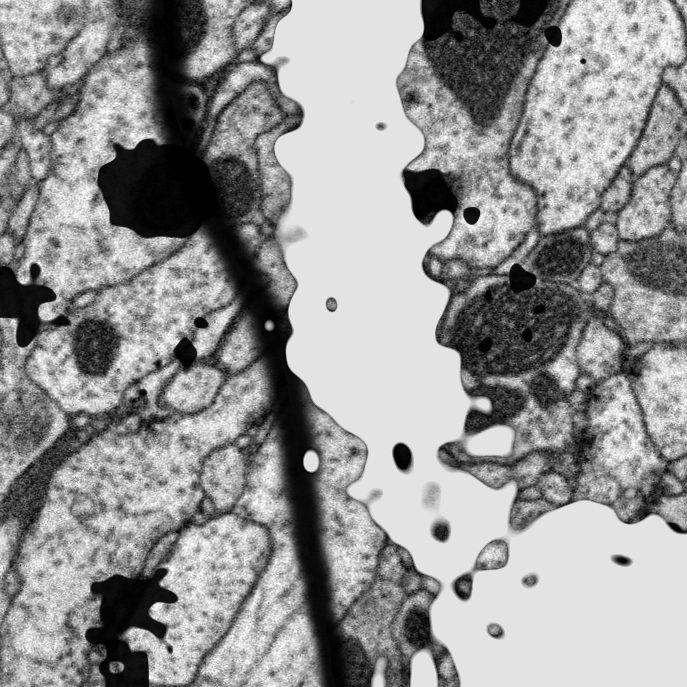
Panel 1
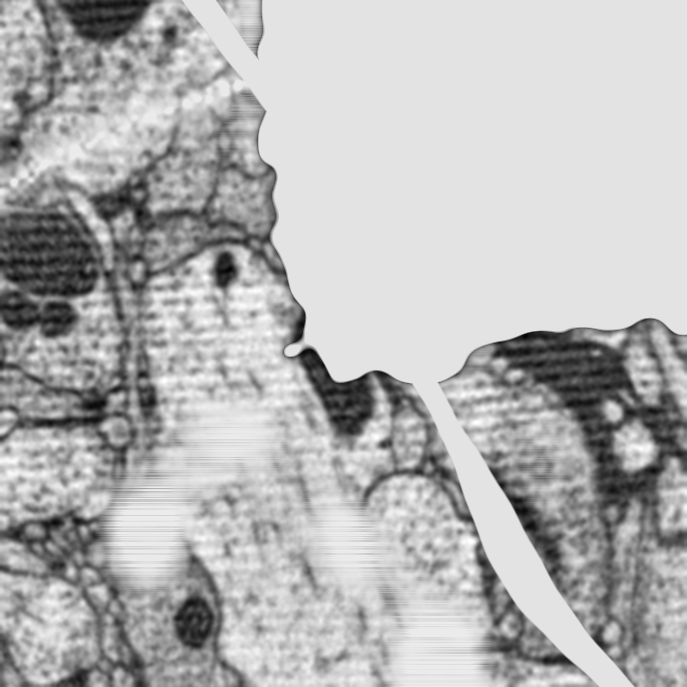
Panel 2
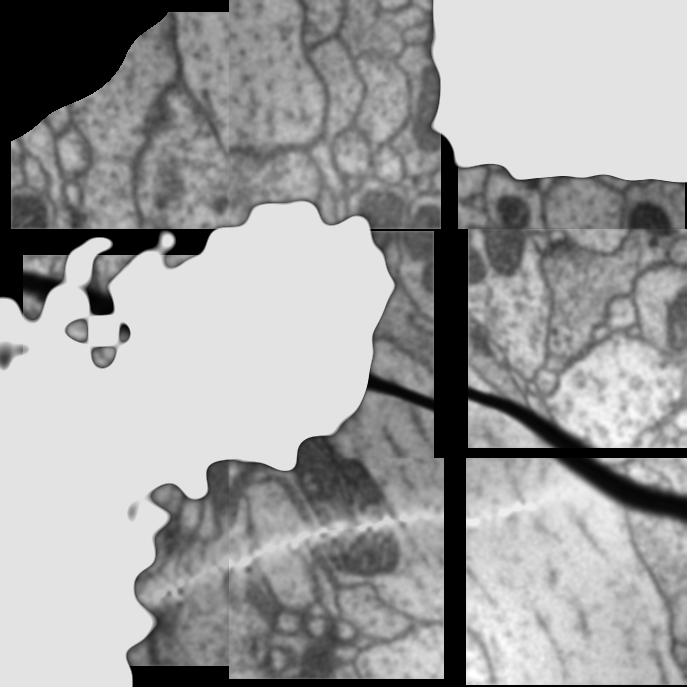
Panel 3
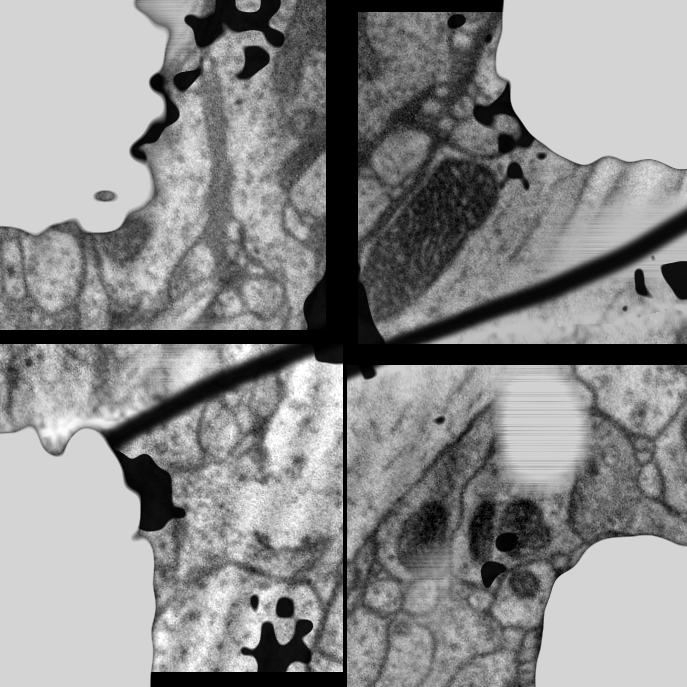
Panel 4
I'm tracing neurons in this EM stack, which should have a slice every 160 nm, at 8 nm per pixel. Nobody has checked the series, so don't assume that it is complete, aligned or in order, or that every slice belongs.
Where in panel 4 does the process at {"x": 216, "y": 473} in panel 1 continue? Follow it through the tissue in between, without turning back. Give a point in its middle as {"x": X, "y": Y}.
{"x": 482, "y": 133}

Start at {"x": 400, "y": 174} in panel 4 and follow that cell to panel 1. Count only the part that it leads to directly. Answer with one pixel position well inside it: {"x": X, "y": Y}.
{"x": 193, "y": 387}

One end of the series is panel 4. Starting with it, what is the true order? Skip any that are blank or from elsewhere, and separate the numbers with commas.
4, 3, 2, 1

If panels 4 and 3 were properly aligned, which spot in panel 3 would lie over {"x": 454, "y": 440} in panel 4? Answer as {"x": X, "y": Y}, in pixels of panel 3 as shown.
{"x": 396, "y": 327}

